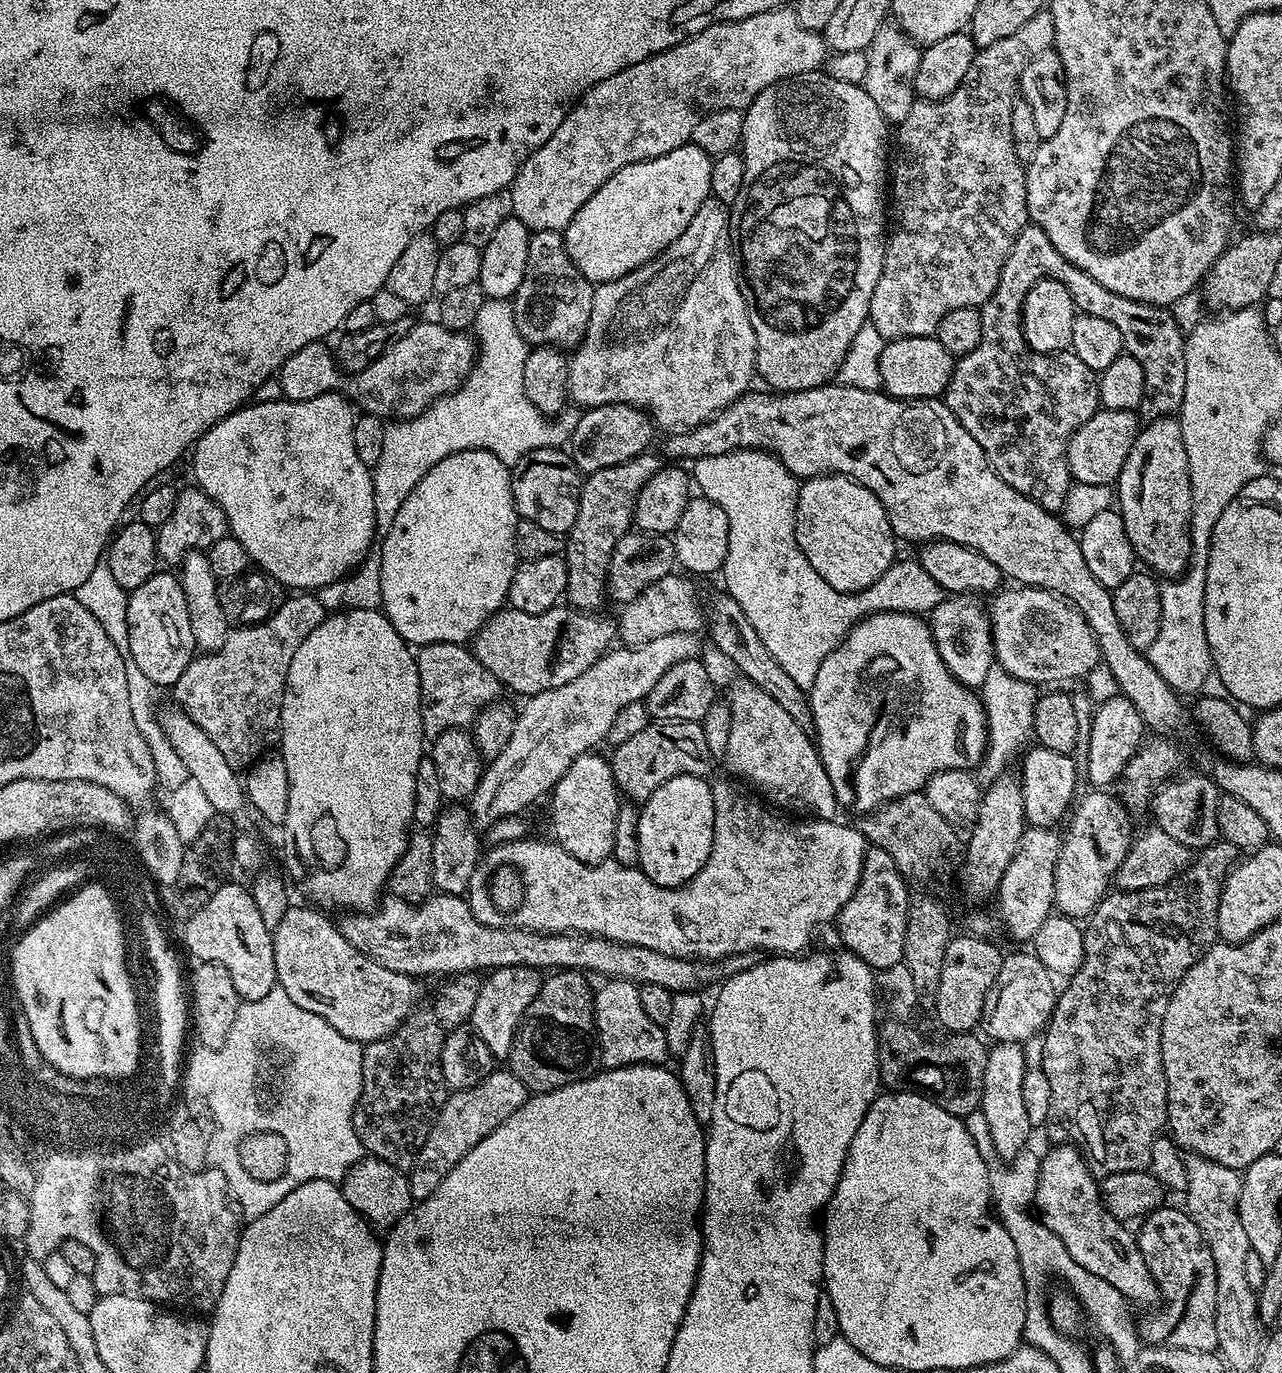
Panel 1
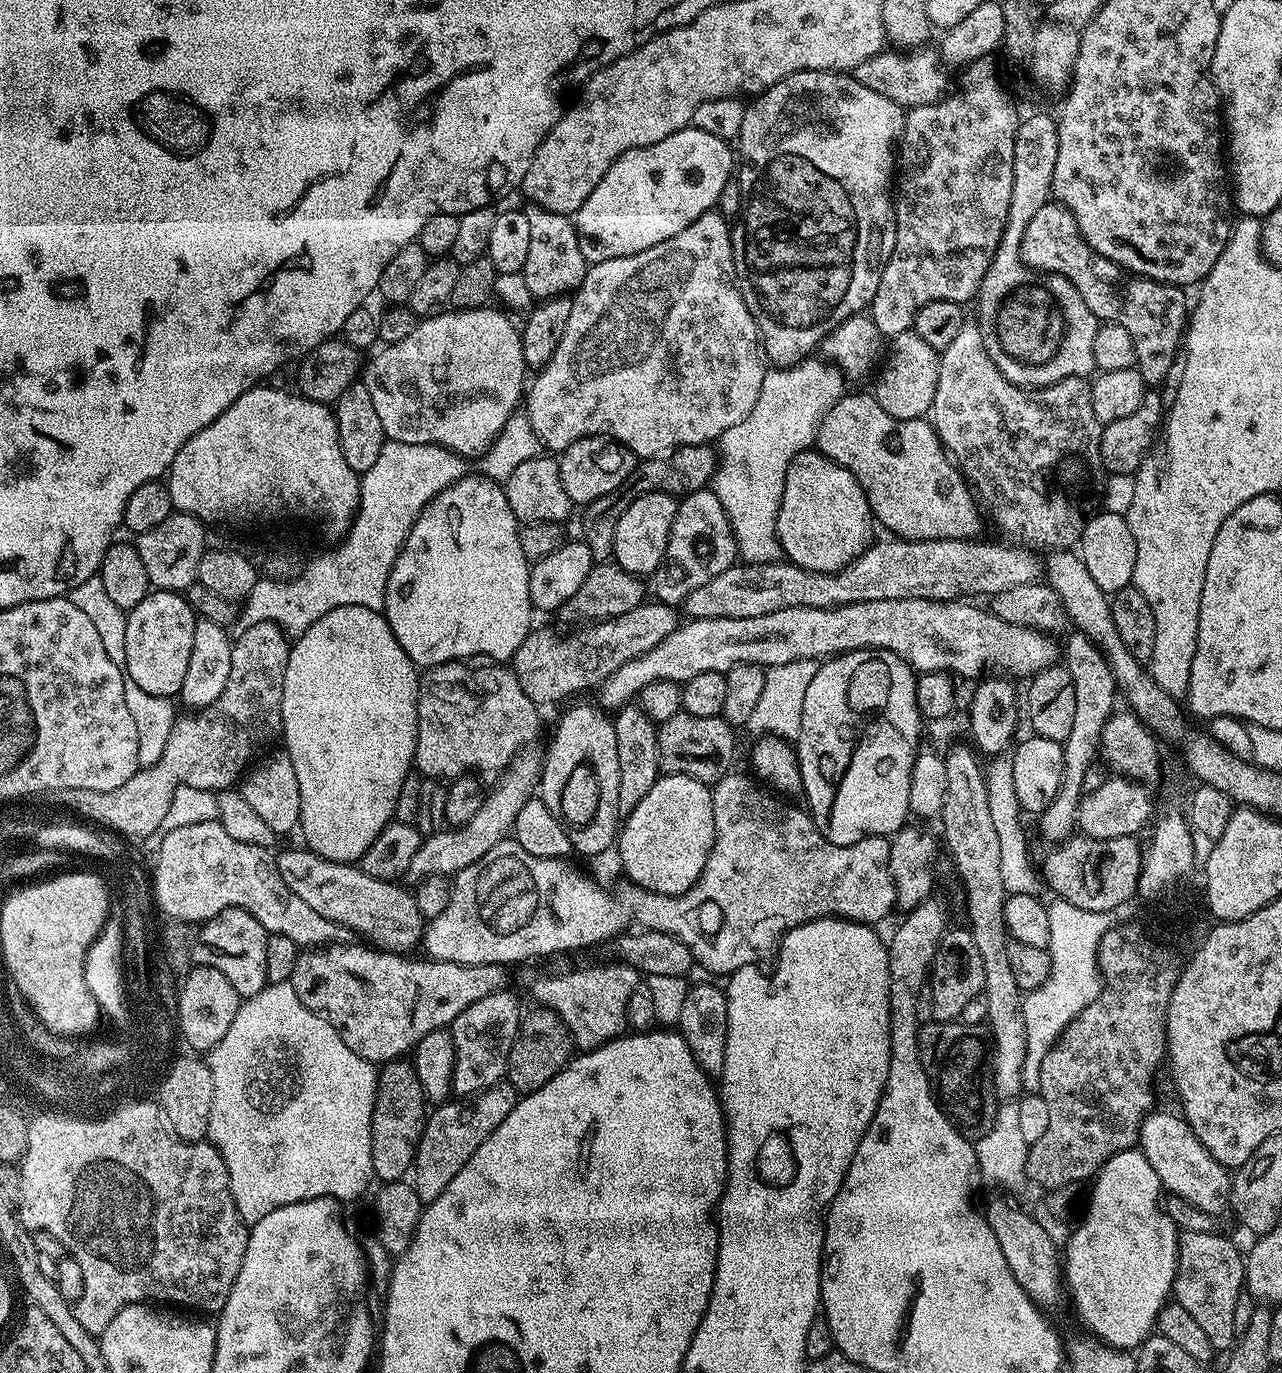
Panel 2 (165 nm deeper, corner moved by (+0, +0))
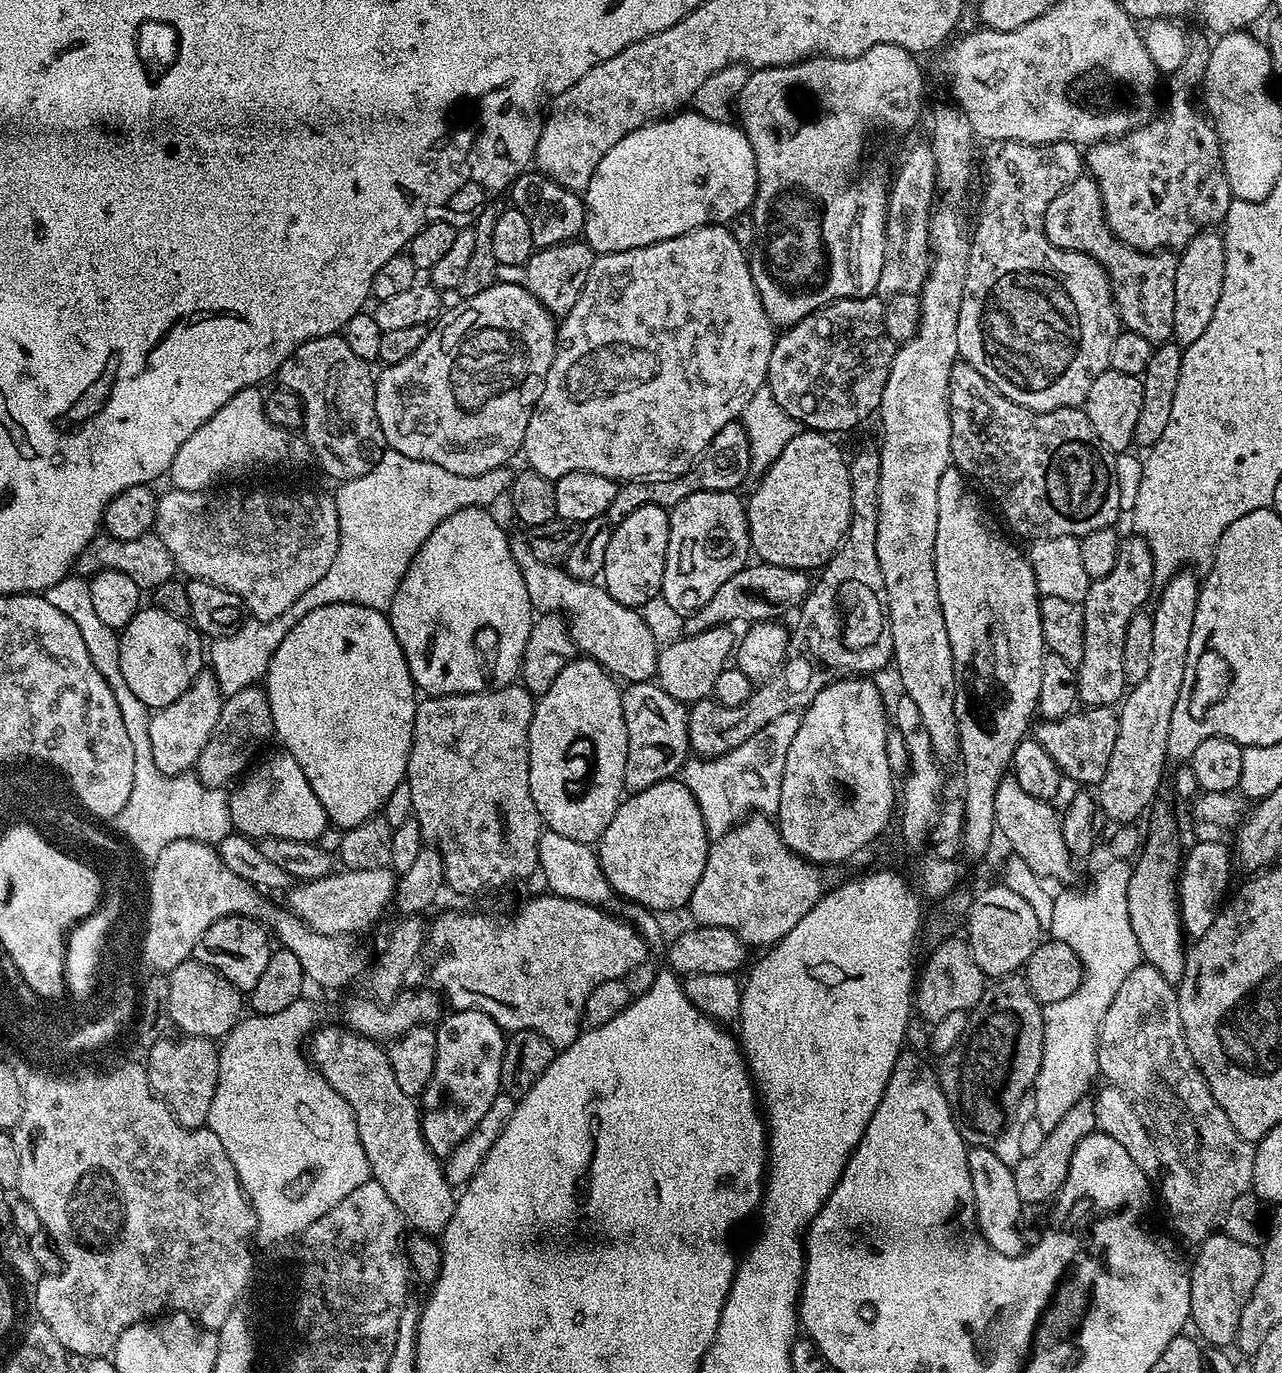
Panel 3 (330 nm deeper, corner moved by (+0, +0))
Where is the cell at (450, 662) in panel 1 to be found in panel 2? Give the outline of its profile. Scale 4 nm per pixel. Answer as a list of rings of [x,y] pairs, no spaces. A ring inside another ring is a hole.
[[[464,662],[443,664],[442,666],[434,666],[433,668],[427,669],[420,676],[420,689],[418,690],[418,698],[416,699],[416,705],[418,706],[418,734],[416,735],[416,759],[414,761],[414,768],[415,771],[420,773],[421,777],[431,778],[441,782],[451,782],[457,777],[463,777],[469,771],[467,768],[473,768],[471,771],[476,774],[481,774],[480,772],[499,774],[507,769],[508,765],[512,763],[512,759],[521,750],[524,750],[520,748],[526,747],[540,732],[541,709],[530,698],[526,698],[526,690],[522,690],[522,686],[518,682],[515,672],[504,666],[488,666],[492,668],[468,667],[472,666]]]

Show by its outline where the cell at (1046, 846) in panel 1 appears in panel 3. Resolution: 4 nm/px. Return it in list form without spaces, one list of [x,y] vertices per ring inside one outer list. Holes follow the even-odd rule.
[[[1128,534],[1120,540],[1118,562],[1106,578],[1091,581],[1083,600],[1082,614],[1082,662],[1076,667],[1078,701],[1081,705],[1102,707],[1123,701],[1126,689],[1126,674],[1122,674],[1122,650],[1126,646],[1126,626],[1130,618],[1145,607],[1152,588],[1154,592],[1154,562],[1150,546],[1141,536]]]

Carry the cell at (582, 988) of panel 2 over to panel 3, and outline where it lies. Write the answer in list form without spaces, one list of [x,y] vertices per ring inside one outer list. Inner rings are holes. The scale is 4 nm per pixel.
[[[544,894],[544,896],[536,896],[533,900],[526,901],[517,916],[512,916],[509,920],[502,921],[501,924],[496,920],[491,920],[488,916],[471,916],[468,912],[444,912],[436,921],[433,919],[430,924],[430,944],[433,944],[441,952],[441,956],[432,964],[433,982],[431,981],[431,983],[439,989],[447,1003],[448,1000],[452,1003],[453,1009],[477,1008],[482,1010],[486,1014],[490,1014],[490,1018],[494,1018],[494,1022],[498,1022],[498,1026],[503,1028],[505,1033],[534,1030],[538,1034],[542,1034],[542,1038],[549,1040],[552,1047],[557,1050],[570,1046],[580,1037],[586,998],[590,998],[594,986],[602,986],[602,982],[624,979],[630,970],[634,970],[634,966],[645,963],[650,956],[649,948],[643,938],[639,936],[628,920],[624,918],[615,920],[606,911],[608,910],[603,907],[585,904],[582,901],[571,901],[570,898]]]

